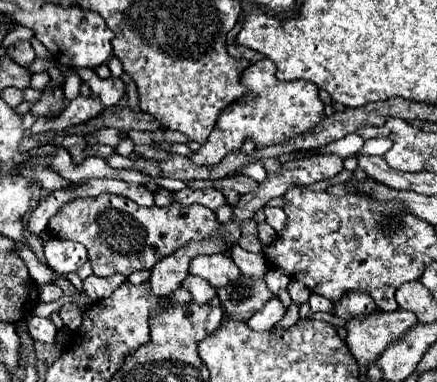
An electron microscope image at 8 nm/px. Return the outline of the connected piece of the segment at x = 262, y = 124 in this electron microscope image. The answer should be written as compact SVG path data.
M267 58L251 64L241 74L241 84L247 88L245 96L251 96L249 100L239 98L231 106L227 106L209 134L207 142L201 144L197 152L191 152L191 160L195 166L215 166L219 164L227 154L241 148L241 144L251 138L255 142L255 148L267 148L275 144L283 144L295 136L301 136L309 130L313 130L321 118L325 118L325 106L319 98L319 88L313 82L307 80L293 80L293 82L281 82L275 78L275 66Z

